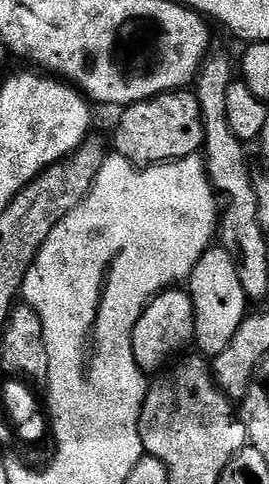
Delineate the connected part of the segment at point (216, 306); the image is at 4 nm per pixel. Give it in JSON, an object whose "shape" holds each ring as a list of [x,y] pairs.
{"shape":[[[212,247],[203,252],[197,267],[193,267],[191,272],[190,285],[189,294],[195,306],[194,344],[199,345],[198,352],[203,357],[214,359],[218,353],[225,351],[225,347],[229,347],[229,343],[233,343],[233,335],[237,335],[243,318],[248,316],[245,287],[241,287],[241,278],[237,275],[233,259],[222,247]]]}

